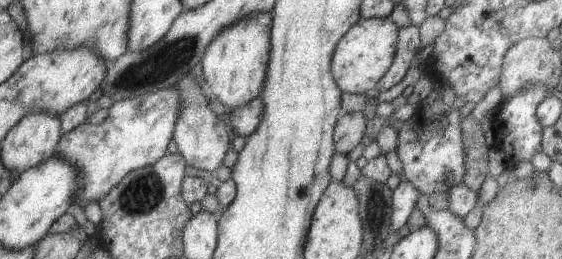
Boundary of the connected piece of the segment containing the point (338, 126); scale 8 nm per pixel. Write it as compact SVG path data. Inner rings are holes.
M360 112L341 113L333 128L334 150L343 156L359 145L364 137L366 118Z

